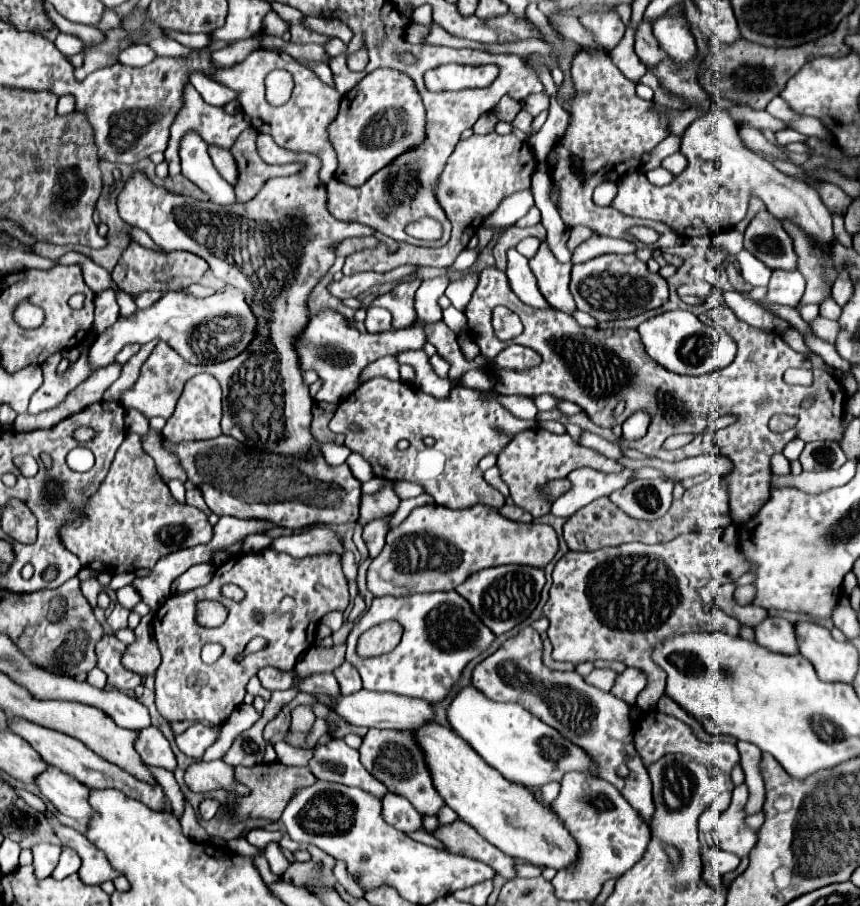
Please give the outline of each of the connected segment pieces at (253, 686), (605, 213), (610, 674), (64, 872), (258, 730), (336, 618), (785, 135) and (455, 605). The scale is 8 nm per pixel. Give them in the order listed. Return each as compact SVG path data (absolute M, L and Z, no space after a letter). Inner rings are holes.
M253 676L249 682L247 682L247 688L245 688L247 692L251 692L251 694L255 694L255 696L261 696L261 698L265 698L267 702L269 702L269 698L271 698L271 692L267 690L267 688L263 688L261 686L261 682L257 680L257 676Z
M579 50L571 62L571 76L575 82L575 94L565 98L563 104L569 108L573 120L565 136L553 146L557 160L551 166L551 178L561 186L559 214L563 222L569 228L589 226L595 234L627 238L635 242L637 248L645 248L645 244L629 234L629 228L633 226L647 226L659 232L659 240L649 248L669 248L683 244L683 238L675 232L669 232L669 228L665 228L661 222L631 218L611 206L597 206L591 200L593 186L607 180L619 180L619 164L633 160L633 168L637 168L641 154L653 150L661 140L667 138L667 134L671 134L667 118L655 110L653 100L643 100L635 94L635 84L619 72L607 54Z
M593 670L589 676L585 676L585 682L593 684L595 688L601 688L601 690L609 692L615 678L617 678L617 674L613 670Z
M63 848L61 860L59 860L59 864L57 864L57 868L53 870L51 876L57 878L57 880L63 880L63 878L75 874L79 870L79 866L81 866L81 858L77 856L77 852L73 852L71 848Z
M265 714L261 716L259 722L255 722L249 730L241 732L231 748L225 752L223 762L229 766L255 766L263 762L263 754L265 754L265 746L267 742L263 740L263 728L269 720L265 718Z
M329 612L329 614L325 614L325 616L321 618L321 624L329 626L333 632L339 630L341 624L343 624L343 612Z
M783 130L781 136L775 134L775 140L777 140L779 146L785 146L785 144L789 144L789 142L803 142L805 136L799 134L799 132L795 132L795 130Z
M455 590L413 594L413 596L381 596L375 598L371 608L363 612L355 622L347 638L347 662L351 662L361 678L363 688L373 692L391 692L409 698L421 698L427 702L439 702L447 696L449 688L459 680L463 668L491 646L493 632L475 616L471 604ZM395 620L403 626L403 638L399 646L377 658L361 658L355 650L359 636L383 622Z

